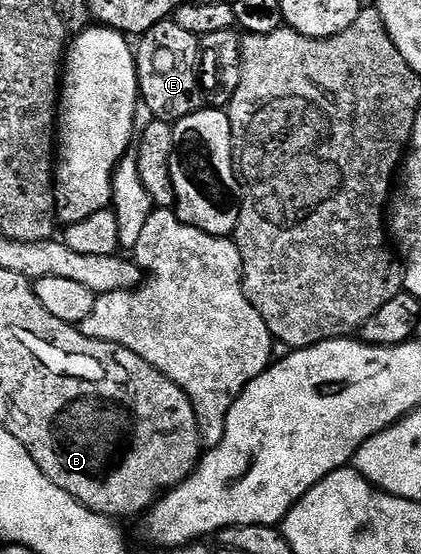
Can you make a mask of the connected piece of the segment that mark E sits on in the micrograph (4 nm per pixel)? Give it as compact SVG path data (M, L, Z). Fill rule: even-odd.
M168 20L158 22L156 26L149 28L138 42L135 50L135 67L139 77L139 97L145 108L147 105L150 117L174 124L185 116L204 109L200 35L189 32L186 26L179 26L175 21Z

